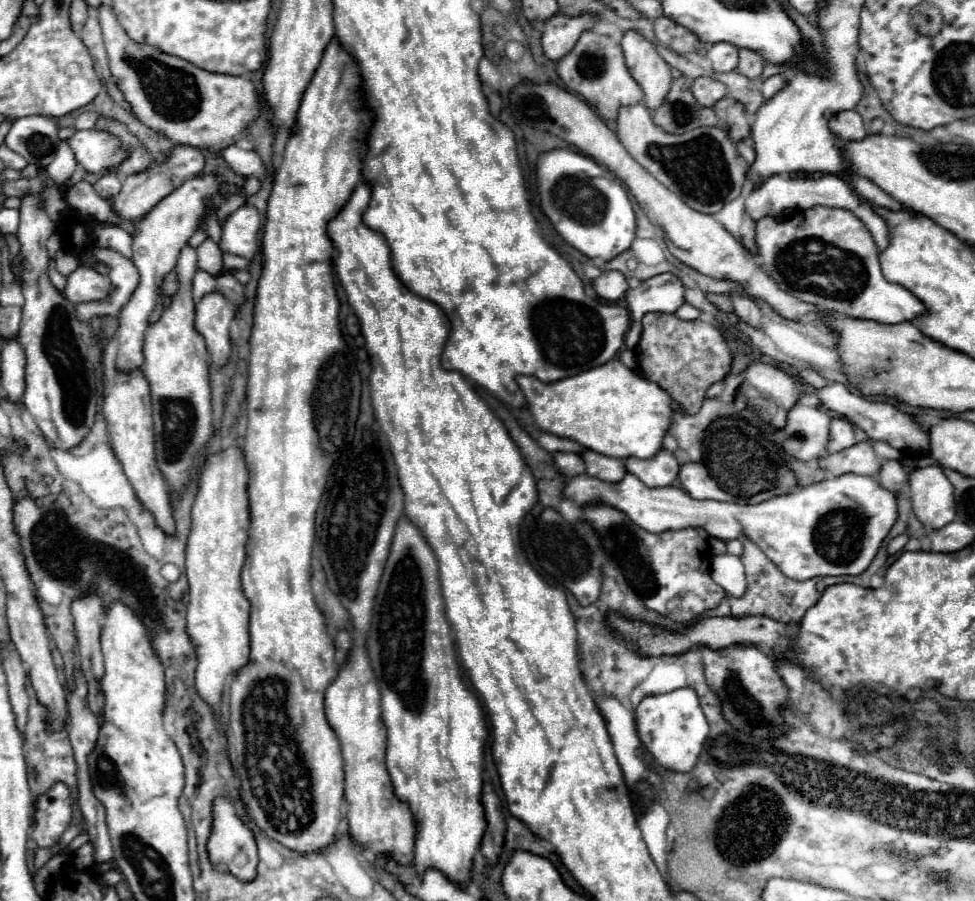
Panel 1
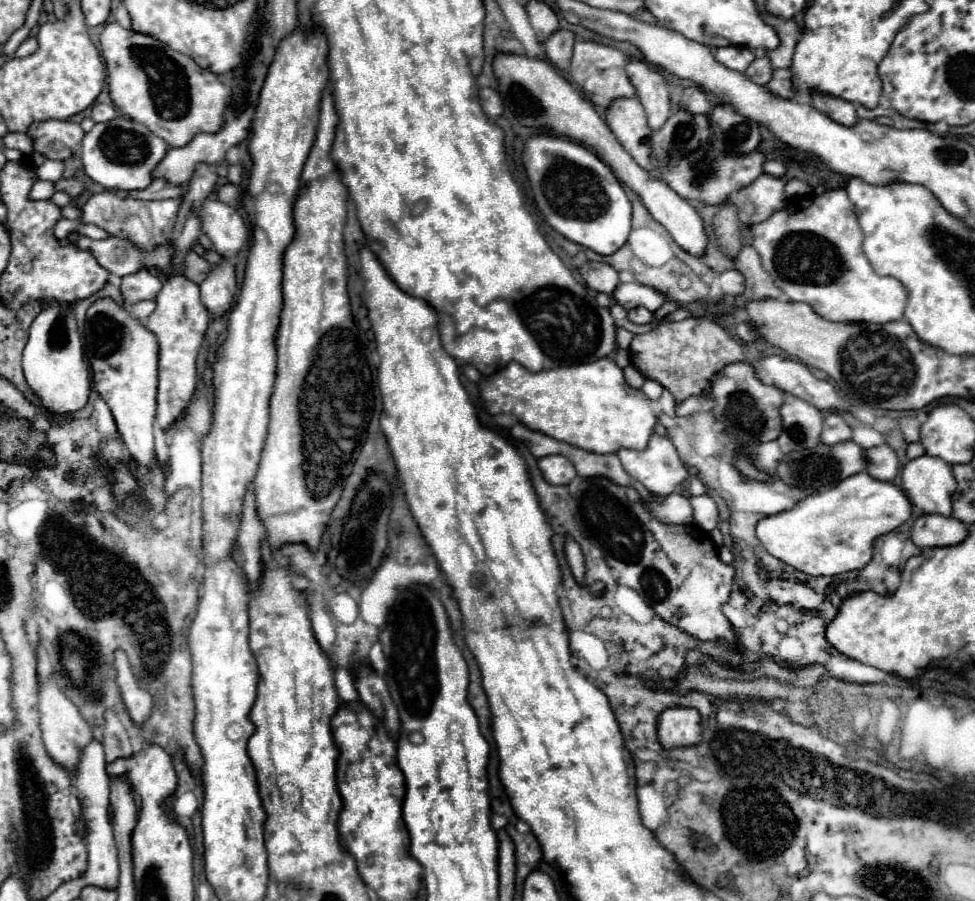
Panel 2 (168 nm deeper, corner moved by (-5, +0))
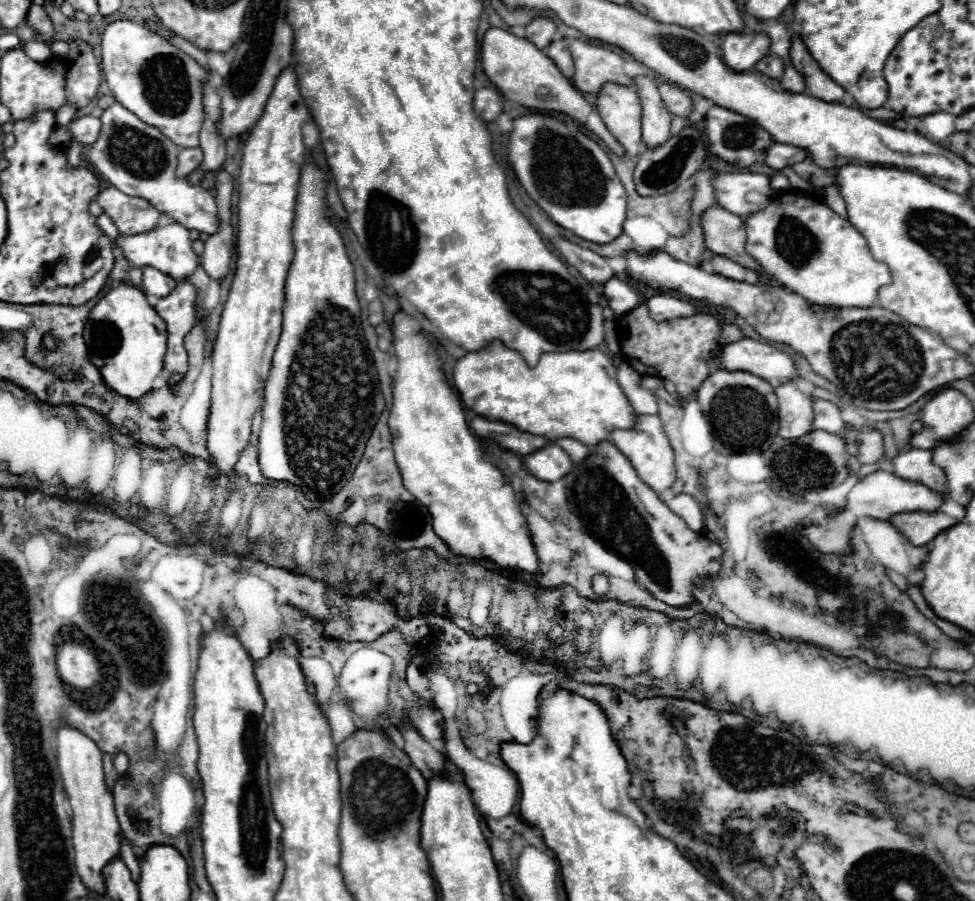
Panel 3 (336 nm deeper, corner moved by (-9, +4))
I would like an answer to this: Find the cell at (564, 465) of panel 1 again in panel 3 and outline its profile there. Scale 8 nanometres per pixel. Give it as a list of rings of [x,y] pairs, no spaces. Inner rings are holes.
[[[554,441],[546,443],[542,451],[526,455],[524,465],[540,481],[558,481],[572,469],[570,455],[566,455],[566,451],[562,451],[562,447],[558,447]]]

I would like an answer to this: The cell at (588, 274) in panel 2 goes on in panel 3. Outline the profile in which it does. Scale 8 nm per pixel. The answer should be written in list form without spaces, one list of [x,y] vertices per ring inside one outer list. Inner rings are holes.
[[[554,237],[550,241],[554,245],[556,251],[560,251],[562,259],[576,267],[580,271],[580,275],[590,281],[590,283],[606,283],[610,277],[614,277],[614,271],[610,269],[610,265],[606,263],[606,259],[590,249],[584,249],[564,237]]]

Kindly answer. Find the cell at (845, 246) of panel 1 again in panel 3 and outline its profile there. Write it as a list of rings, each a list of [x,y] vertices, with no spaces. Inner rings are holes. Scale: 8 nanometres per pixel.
[[[788,191],[746,219],[746,253],[782,287],[802,295],[808,303],[836,309],[872,307],[878,289],[892,281],[888,267],[872,257],[866,239],[820,199]]]

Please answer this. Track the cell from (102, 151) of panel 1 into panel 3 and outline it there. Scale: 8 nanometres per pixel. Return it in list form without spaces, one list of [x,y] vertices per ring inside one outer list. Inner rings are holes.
[[[114,103],[102,113],[102,131],[90,149],[90,163],[96,167],[100,177],[122,193],[150,201],[150,205],[160,213],[170,215],[186,229],[212,235],[218,229],[214,197],[200,185],[192,185],[188,179],[178,179],[178,153],[180,149],[156,127],[142,123],[134,113],[124,109],[120,103]]]

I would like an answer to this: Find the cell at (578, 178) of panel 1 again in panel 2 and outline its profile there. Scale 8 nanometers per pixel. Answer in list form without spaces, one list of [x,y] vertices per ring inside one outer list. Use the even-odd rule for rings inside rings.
[[[536,135],[526,143],[524,165],[538,209],[560,235],[600,255],[612,255],[628,241],[632,231],[630,199],[610,167],[590,149],[564,137]]]

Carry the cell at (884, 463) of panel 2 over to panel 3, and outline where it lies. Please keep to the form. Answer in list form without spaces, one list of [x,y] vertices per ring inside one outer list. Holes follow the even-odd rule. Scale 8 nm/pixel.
[[[848,425],[846,433],[842,437],[846,439],[846,451],[860,463],[876,463],[878,459],[884,457],[882,435],[876,429],[860,431],[860,429]]]

